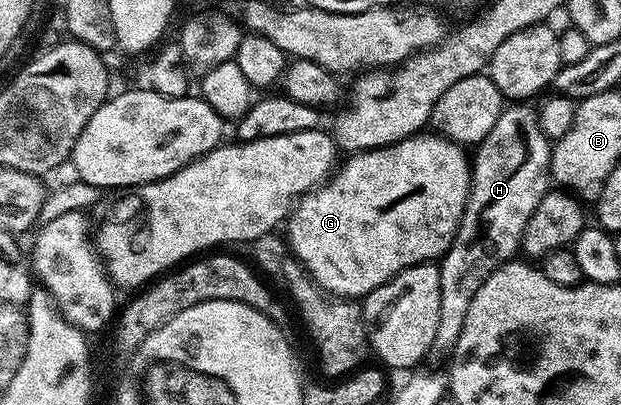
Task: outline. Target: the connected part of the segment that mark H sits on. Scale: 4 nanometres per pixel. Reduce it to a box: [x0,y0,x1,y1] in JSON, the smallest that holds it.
[429,103,551,361]

